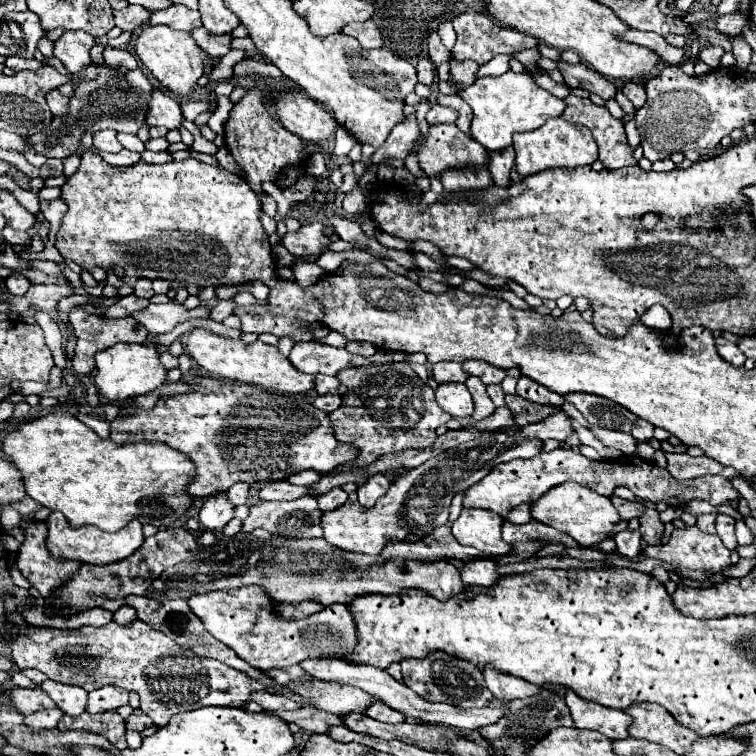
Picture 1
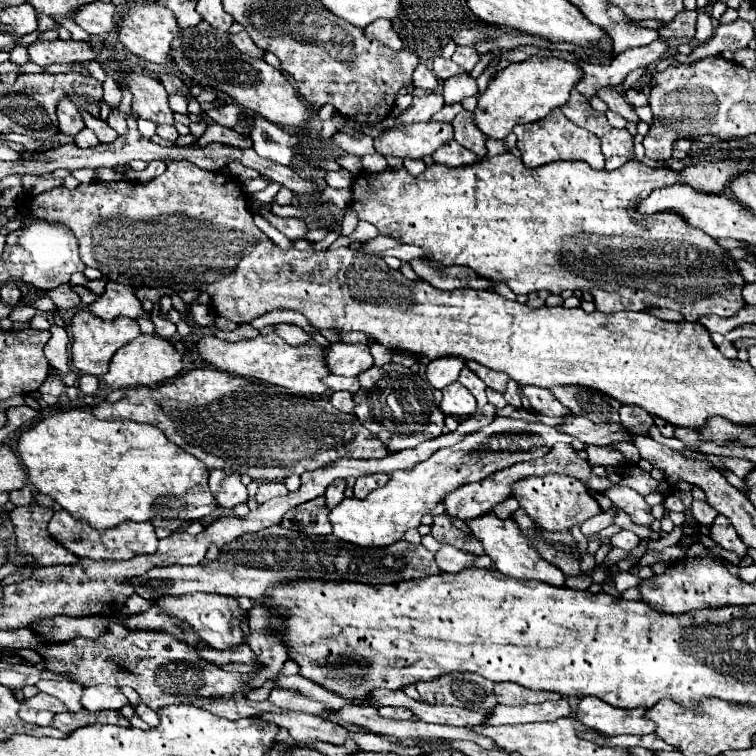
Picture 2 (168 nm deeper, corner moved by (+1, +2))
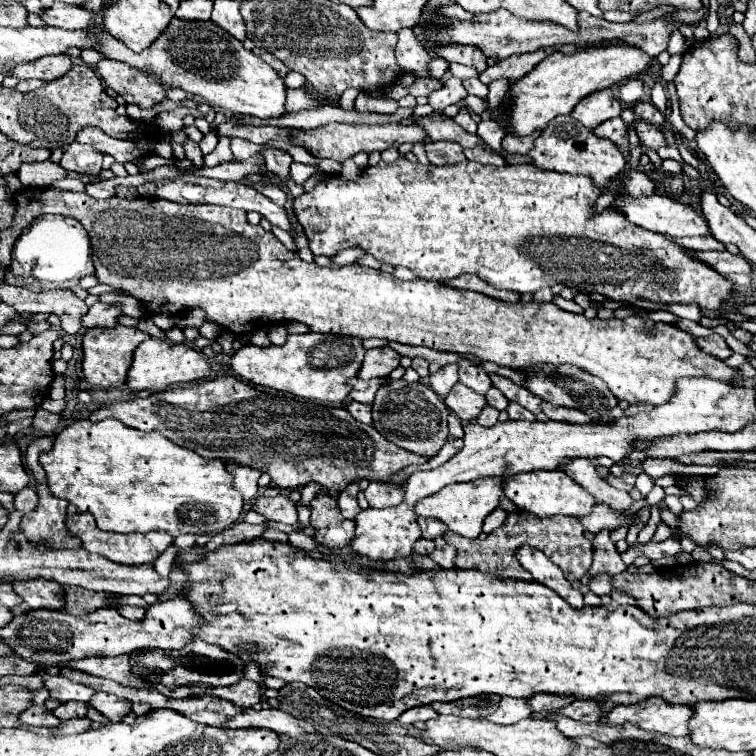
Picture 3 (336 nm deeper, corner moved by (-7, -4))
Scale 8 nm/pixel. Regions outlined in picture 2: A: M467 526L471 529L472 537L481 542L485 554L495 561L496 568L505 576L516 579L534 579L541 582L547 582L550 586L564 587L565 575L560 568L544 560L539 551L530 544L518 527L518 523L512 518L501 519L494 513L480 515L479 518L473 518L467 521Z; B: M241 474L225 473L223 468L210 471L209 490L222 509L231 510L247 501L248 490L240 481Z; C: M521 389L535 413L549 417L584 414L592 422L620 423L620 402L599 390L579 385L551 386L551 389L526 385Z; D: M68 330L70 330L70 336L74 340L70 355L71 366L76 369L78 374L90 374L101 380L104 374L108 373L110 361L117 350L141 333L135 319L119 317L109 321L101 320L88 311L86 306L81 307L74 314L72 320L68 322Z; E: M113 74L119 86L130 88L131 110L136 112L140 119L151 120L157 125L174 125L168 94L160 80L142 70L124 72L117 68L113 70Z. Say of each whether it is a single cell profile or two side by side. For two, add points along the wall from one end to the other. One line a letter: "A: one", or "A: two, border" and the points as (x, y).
A: one
B: one
C: two, border (549, 389), (559, 401), (571, 412)
D: one
E: one

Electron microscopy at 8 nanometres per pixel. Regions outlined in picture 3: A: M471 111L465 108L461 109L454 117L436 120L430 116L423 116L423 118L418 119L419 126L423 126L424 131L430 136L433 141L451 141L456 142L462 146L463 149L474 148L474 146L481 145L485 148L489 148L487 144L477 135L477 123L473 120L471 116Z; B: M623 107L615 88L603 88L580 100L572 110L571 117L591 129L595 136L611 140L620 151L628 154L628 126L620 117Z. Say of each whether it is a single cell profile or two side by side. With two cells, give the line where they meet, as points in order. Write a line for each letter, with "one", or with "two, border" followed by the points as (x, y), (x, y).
A: two, border (453, 119), (465, 131), (476, 134)
B: two, border (619, 117), (609, 117), (591, 129)

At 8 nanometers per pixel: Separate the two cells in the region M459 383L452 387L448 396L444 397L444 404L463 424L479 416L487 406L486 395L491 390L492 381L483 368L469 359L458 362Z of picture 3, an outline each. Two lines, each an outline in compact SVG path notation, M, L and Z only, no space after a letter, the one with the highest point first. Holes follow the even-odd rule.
M469 359L458 362L459 383L468 386L473 392L486 396L491 390L492 381L489 375L483 368L480 368L477 363L469 361Z
M456 383L443 400L449 410L462 420L463 424L470 423L470 420L478 417L487 406L485 396L473 392L468 386L461 383Z

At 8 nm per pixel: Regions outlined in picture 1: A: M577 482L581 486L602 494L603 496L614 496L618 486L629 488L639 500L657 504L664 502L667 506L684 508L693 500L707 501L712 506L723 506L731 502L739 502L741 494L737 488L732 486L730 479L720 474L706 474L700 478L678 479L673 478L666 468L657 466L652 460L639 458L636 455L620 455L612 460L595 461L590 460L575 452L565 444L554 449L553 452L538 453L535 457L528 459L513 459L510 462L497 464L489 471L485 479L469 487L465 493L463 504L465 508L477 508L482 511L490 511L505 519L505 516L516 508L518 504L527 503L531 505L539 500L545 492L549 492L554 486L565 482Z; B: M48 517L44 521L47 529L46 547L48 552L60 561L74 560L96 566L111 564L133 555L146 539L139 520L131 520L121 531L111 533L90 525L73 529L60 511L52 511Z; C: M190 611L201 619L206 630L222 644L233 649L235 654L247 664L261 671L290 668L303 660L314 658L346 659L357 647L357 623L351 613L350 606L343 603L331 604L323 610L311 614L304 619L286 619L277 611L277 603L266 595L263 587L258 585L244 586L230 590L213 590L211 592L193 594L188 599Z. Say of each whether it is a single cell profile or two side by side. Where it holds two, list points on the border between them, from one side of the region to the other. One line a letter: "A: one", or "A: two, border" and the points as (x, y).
A: one
B: one
C: one

